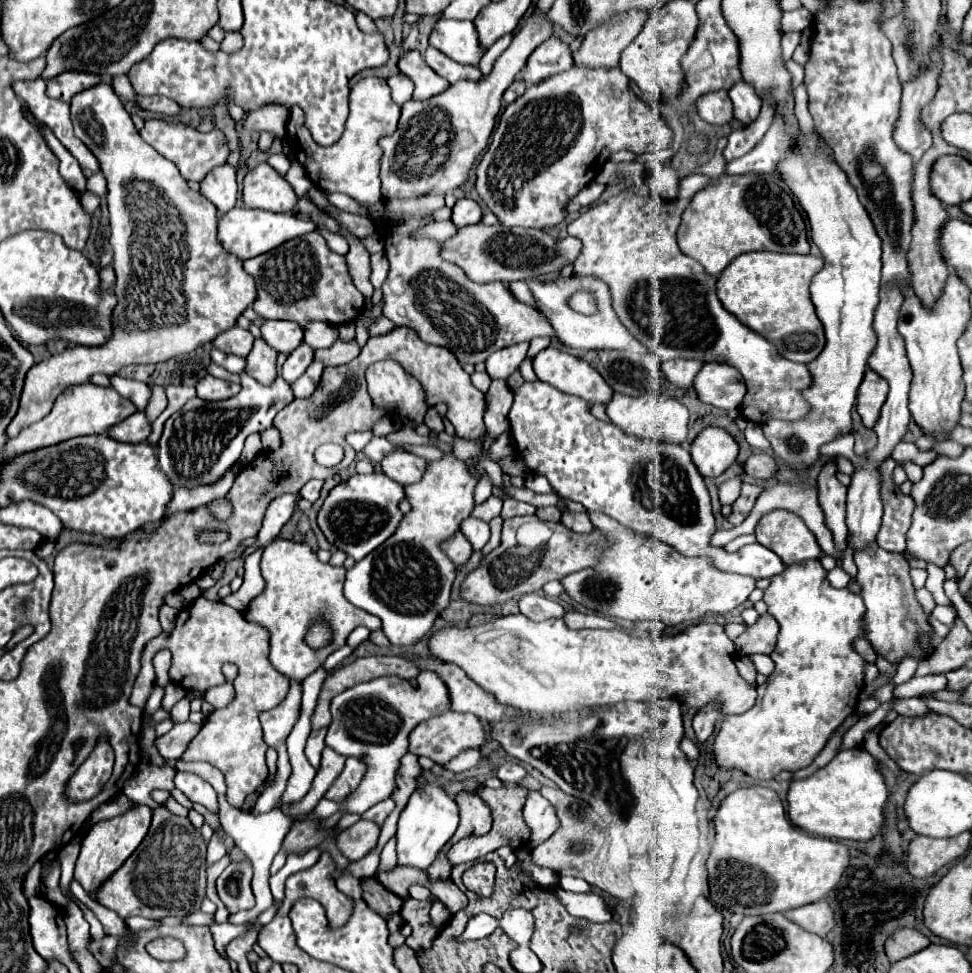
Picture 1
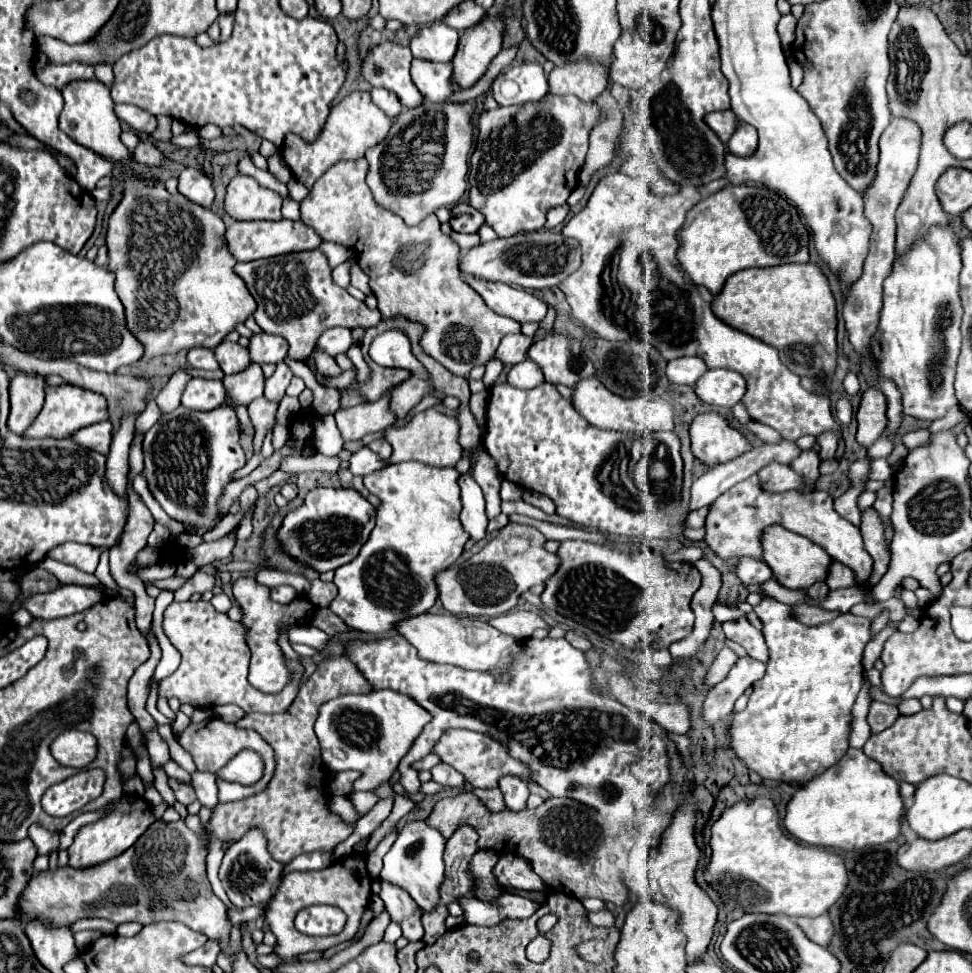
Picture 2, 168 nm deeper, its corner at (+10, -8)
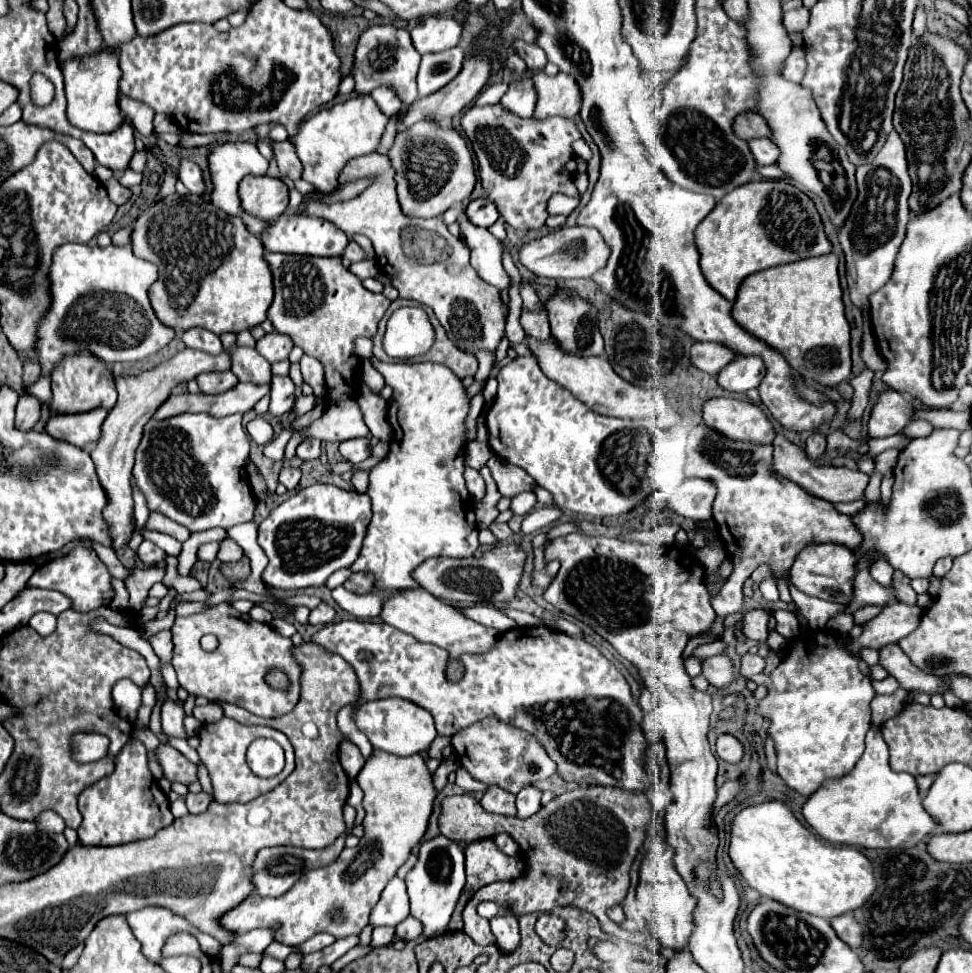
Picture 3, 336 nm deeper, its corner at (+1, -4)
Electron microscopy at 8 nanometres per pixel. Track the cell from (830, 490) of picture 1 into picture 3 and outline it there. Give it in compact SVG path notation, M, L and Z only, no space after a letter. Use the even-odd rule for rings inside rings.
M864 370L860 376L850 380L850 384L854 388L854 398L852 398L852 406L850 406L848 414L846 414L848 422L854 422L854 420L858 420L862 416L862 412L864 412L864 408L868 404L868 390L870 390L870 384L872 384L872 376L874 376L872 370Z

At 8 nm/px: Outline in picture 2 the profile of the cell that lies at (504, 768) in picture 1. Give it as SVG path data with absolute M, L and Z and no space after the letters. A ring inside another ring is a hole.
M503 776L499 780L499 790L505 796L505 804L513 812L521 812L527 808L527 798L529 798L529 788L521 778L513 776Z

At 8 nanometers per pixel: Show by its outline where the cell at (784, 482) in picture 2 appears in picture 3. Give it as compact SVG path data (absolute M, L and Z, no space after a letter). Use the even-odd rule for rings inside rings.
M782 434L776 436L776 440L774 440L772 446L774 446L774 470L780 472L780 476L786 476L786 480L792 480L798 486L802 486L812 496L818 496L818 498L828 500L832 504L836 504L836 502L848 502L848 500L860 500L862 498L864 488L866 488L866 484L870 480L864 472L850 470L846 466L828 466L828 468L822 468L822 466L810 462L808 456L806 456L806 452L800 446L788 442Z

